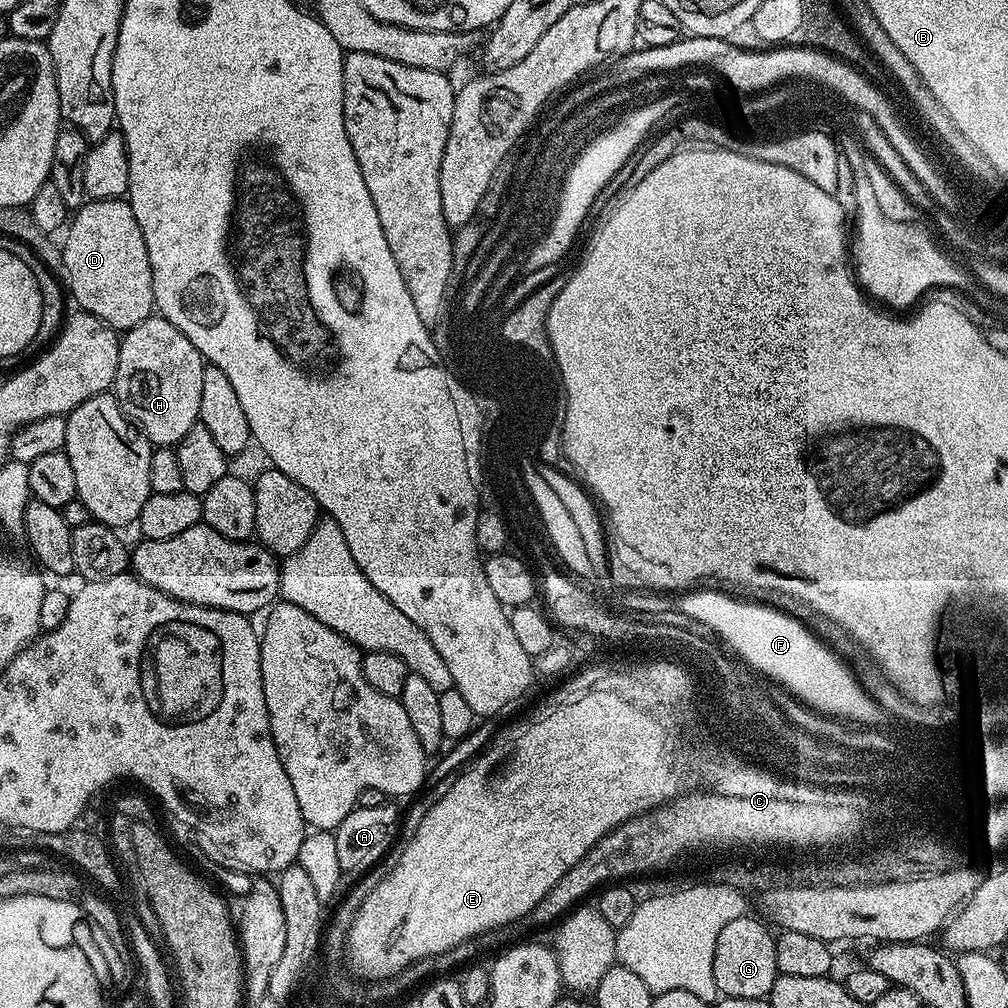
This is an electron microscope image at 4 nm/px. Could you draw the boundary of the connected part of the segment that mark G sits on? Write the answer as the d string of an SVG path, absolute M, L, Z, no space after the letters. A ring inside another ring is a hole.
M745 914L734 918L734 922L729 922L722 934L718 934L718 946L714 946L712 980L721 997L764 998L771 993L778 975L776 936L768 933L769 925L763 919L760 920Z

